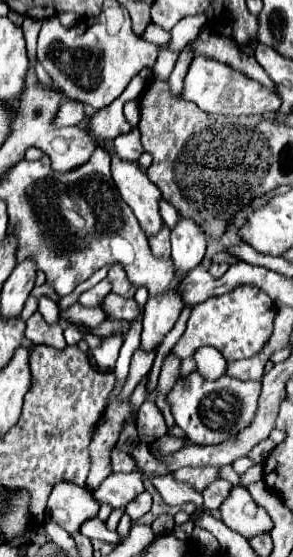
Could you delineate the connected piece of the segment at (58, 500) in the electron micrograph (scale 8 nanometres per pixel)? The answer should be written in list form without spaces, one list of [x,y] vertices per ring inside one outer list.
[[[60,482],[50,494],[46,516],[50,512],[50,520],[66,528],[66,532],[74,534],[86,520],[98,514],[98,508],[100,506],[92,498],[92,492],[88,488],[78,488],[70,482]]]

